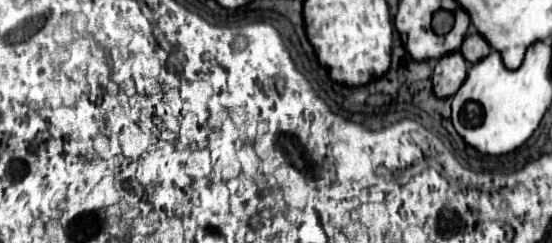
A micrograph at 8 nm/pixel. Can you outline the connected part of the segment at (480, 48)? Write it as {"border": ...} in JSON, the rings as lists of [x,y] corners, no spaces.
{"border":[[[469,34],[465,40],[463,40],[463,46],[461,46],[461,54],[467,62],[479,62],[483,60],[487,54],[491,52],[487,40],[481,36],[481,34]]]}

